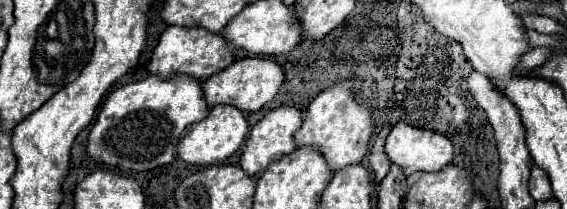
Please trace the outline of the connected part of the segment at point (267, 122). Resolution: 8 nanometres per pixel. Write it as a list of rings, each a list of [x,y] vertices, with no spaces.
[[[278,107],[270,113],[266,113],[262,117],[262,121],[258,121],[252,127],[252,131],[248,133],[248,139],[242,147],[242,157],[240,157],[242,171],[246,171],[246,175],[250,175],[250,177],[258,177],[264,173],[264,169],[270,163],[280,161],[284,155],[288,155],[292,149],[296,149],[296,143],[292,143],[292,135],[300,129],[300,119],[302,119],[302,113],[292,107]]]

